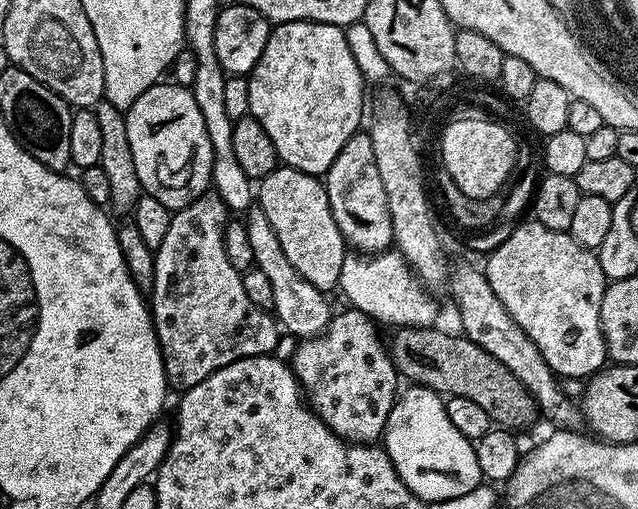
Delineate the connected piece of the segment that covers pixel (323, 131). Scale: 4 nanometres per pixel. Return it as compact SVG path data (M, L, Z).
M313 20L276 24L268 36L266 50L262 50L262 58L258 58L248 76L248 85L250 114L262 122L262 130L270 134L270 142L274 142L281 165L317 178L323 177L342 146L349 142L352 135L361 131L366 81L351 53L345 29L339 24L323 24Z

